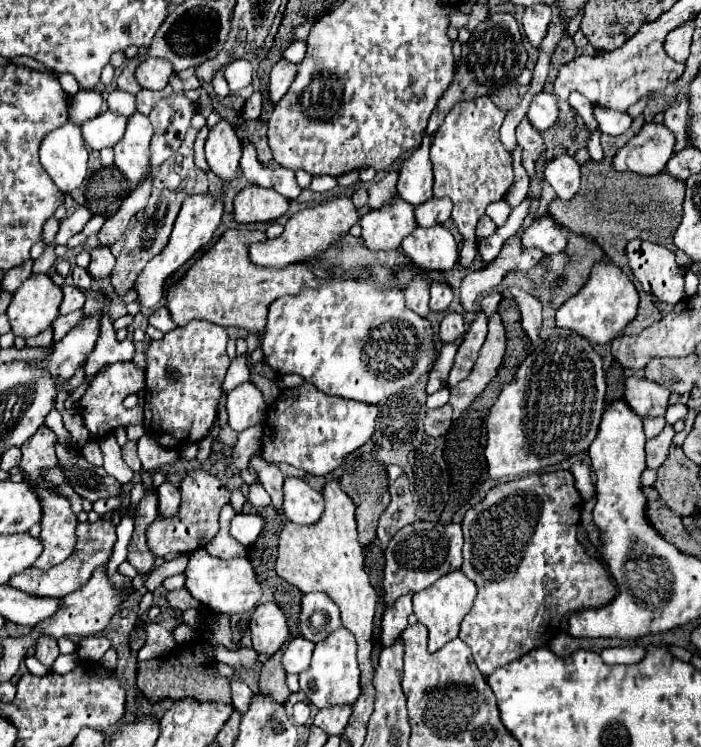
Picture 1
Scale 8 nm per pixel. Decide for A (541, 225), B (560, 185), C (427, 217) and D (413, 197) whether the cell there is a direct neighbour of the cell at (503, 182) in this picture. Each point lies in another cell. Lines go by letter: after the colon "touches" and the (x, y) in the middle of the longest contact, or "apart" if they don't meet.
A: apart
B: apart
C: touches (450, 200)
D: touches (431, 166)

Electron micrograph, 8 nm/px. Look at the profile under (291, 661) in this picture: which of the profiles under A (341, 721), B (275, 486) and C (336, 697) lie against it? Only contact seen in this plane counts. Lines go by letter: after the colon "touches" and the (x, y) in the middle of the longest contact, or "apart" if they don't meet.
A: apart
B: apart
C: touches (309, 660)

